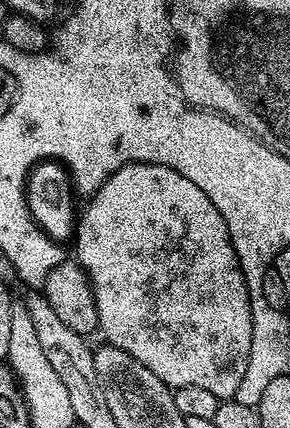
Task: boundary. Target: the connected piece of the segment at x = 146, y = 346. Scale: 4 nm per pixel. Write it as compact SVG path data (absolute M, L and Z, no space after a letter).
M133 163L116 171L112 177L105 179L103 186L96 193L90 194L87 206L82 206L81 216L77 221L77 232L73 237L75 245L74 260L78 261L91 280L93 295L97 299L97 315L99 316L100 334L104 333L106 344L115 345L121 351L129 351L137 363L145 363L157 379L161 379L172 390L181 387L201 387L205 391L213 391L221 399L234 398L237 387L245 378L245 371L250 357L250 340L253 339L253 319L251 318L251 295L247 293L247 284L235 254L235 242L229 235L229 227L225 227L225 219L221 219L221 211L213 207L213 199L193 183L193 179L185 179L177 171L164 165L153 163Z

